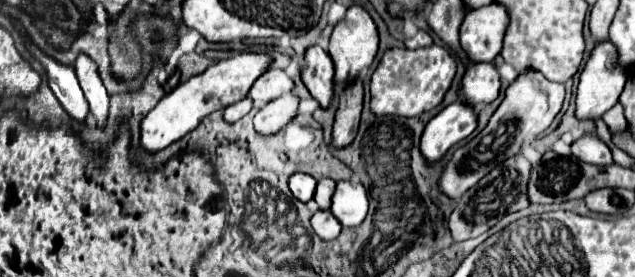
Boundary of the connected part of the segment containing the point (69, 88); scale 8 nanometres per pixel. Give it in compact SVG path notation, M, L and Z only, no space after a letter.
M28 44L28 48L44 64L50 88L52 88L54 96L58 98L58 102L62 104L62 108L70 114L72 120L76 120L80 124L86 124L86 120L90 118L90 110L88 110L88 102L84 98L84 92L78 84L78 78L76 78L74 70L68 68L68 66L58 64L54 58L42 54L32 44Z

